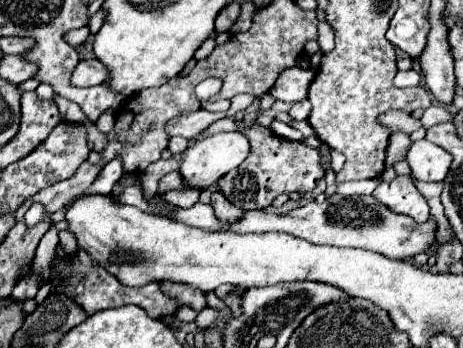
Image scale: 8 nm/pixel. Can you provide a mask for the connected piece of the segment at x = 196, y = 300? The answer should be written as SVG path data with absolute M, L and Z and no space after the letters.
M164 281L162 283L162 291L170 297L180 299L180 305L190 305L196 311L202 311L208 301L206 301L206 293L192 287L192 285L184 285L184 283L172 283L172 281Z

